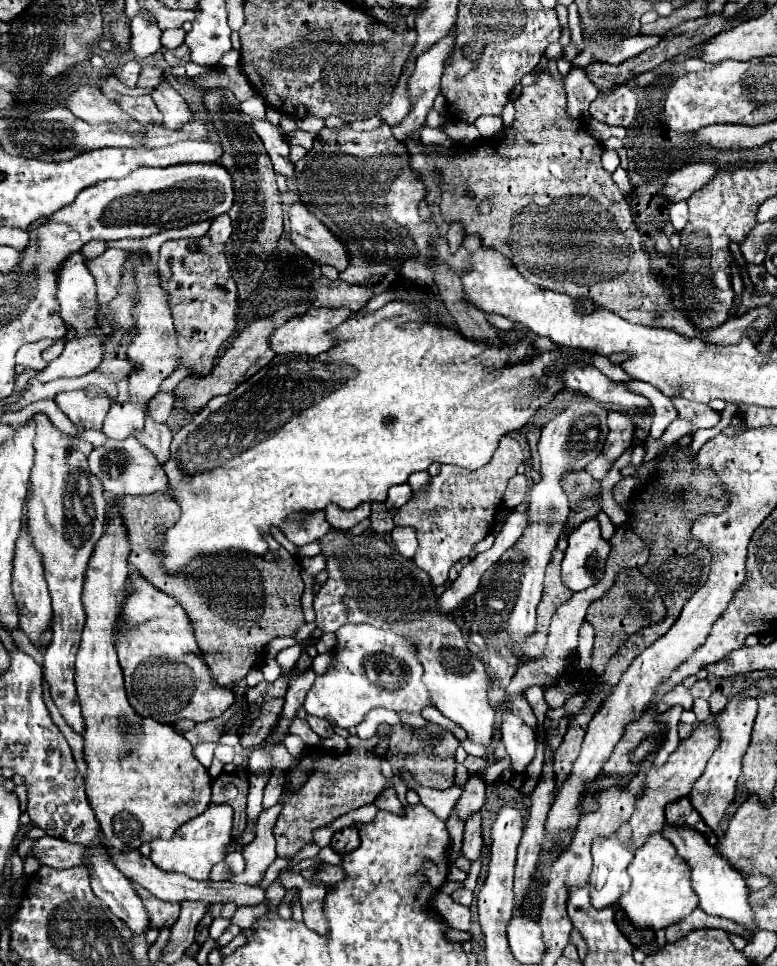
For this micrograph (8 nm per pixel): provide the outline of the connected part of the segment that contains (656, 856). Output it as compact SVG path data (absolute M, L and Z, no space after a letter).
M653 832L645 846L635 852L633 862L629 864L629 876L631 888L625 896L621 896L619 906L625 910L635 928L667 928L697 908L697 896L689 882L689 868L661 832Z

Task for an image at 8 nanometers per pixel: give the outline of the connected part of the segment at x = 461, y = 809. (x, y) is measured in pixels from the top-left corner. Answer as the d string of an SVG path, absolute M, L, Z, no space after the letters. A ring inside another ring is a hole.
M469 778L461 798L455 804L455 814L465 822L469 816L477 814L485 800L485 784L479 778Z

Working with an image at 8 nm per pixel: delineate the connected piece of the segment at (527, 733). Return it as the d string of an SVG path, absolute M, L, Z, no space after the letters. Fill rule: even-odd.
M501 710L501 740L511 756L513 770L523 774L535 756L535 730L529 728L515 712Z

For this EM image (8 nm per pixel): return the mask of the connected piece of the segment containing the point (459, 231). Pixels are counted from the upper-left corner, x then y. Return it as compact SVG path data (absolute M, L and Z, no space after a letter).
M451 222L449 232L447 232L447 240L449 240L451 252L455 252L461 246L461 240L463 238L465 238L465 230L461 228L461 222Z

